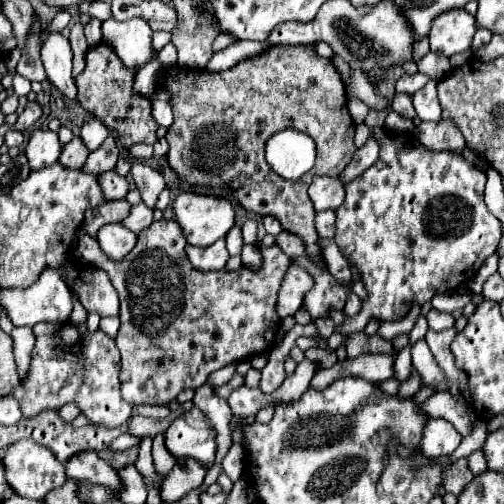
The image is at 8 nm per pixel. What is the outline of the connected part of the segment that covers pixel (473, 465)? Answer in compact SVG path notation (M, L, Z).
M474 451L474 453L468 455L468 467L470 467L470 471L474 475L478 475L478 473L482 473L482 471L488 469L486 467L486 457L482 455L482 451Z

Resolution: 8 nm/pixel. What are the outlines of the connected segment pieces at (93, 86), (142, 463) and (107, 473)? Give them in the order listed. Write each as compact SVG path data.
M94 45L88 55L86 55L86 69L82 71L82 75L78 75L76 83L78 83L78 101L84 109L88 109L94 117L98 117L108 129L116 131L120 135L120 145L124 149L132 147L134 143L148 143L154 145L156 143L156 129L158 123L152 117L152 105L150 99L146 97L138 97L132 91L132 81L134 81L136 69L126 67L116 51L106 45Z
M145 437L141 439L139 444L139 456L135 462L135 466L144 477L152 480L160 488L162 487L162 481L164 481L164 479L162 479L162 477L156 473L156 469L154 469L151 450L152 437Z
M80 451L80 453L72 455L70 459L66 459L64 467L66 467L68 479L74 479L74 481L84 479L88 483L112 487L118 493L122 491L122 483L118 479L116 471L106 461L102 461L96 451Z

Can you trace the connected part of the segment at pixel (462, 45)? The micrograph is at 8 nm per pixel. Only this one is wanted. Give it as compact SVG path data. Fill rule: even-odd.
M450 9L432 21L432 31L428 35L430 51L442 53L446 57L462 53L470 49L474 31L474 15L466 13L464 9Z

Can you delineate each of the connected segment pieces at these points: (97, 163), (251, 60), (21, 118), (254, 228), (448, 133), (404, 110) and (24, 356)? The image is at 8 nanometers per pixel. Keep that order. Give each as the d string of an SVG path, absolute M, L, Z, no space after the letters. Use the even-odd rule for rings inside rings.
M108 133L106 141L88 155L82 171L94 173L94 175L100 175L102 171L110 171L110 169L114 169L118 155L120 155L120 149L116 145L116 139L112 133Z
M274 45L262 55L248 57L226 71L206 71L206 69L188 69L188 67L164 67L158 77L160 89L170 93L174 109L174 125L166 133L170 141L170 167L180 175L182 181L198 185L214 185L224 179L224 183L234 191L240 205L258 215L276 217L282 227L290 233L296 233L304 239L306 253L312 259L320 259L320 247L316 245L318 235L314 229L314 205L308 197L308 185L312 177L318 175L340 175L346 163L352 159L354 131L356 125L346 109L344 83L340 71L332 59L320 57L314 45ZM282 129L296 129L310 135L316 143L316 163L306 173L302 183L288 183L276 175L264 159L266 139Z
M32 101L32 103L28 103L28 105L24 107L24 111L18 115L18 121L12 125L12 129L18 129L18 131L28 129L30 125L34 125L34 123L40 119L40 115L42 115L40 105L38 105L36 101Z
M246 221L246 223L242 225L242 235L244 235L244 243L246 243L246 245L248 245L248 243L252 243L252 245L260 245L258 239L256 239L256 233L258 233L258 225L256 225L256 221Z
M424 121L418 127L418 139L428 149L434 149L434 151L462 153L464 147L466 147L462 133L450 121L438 121L438 123Z
M396 93L394 99L392 99L392 111L400 113L402 117L414 119L416 111L414 111L414 105L412 105L412 97L410 95L404 95L404 93Z
M16 327L12 331L12 339L14 339L14 359L18 365L18 377L24 381L30 369L30 357L32 357L36 337L30 327L20 327L20 329Z

